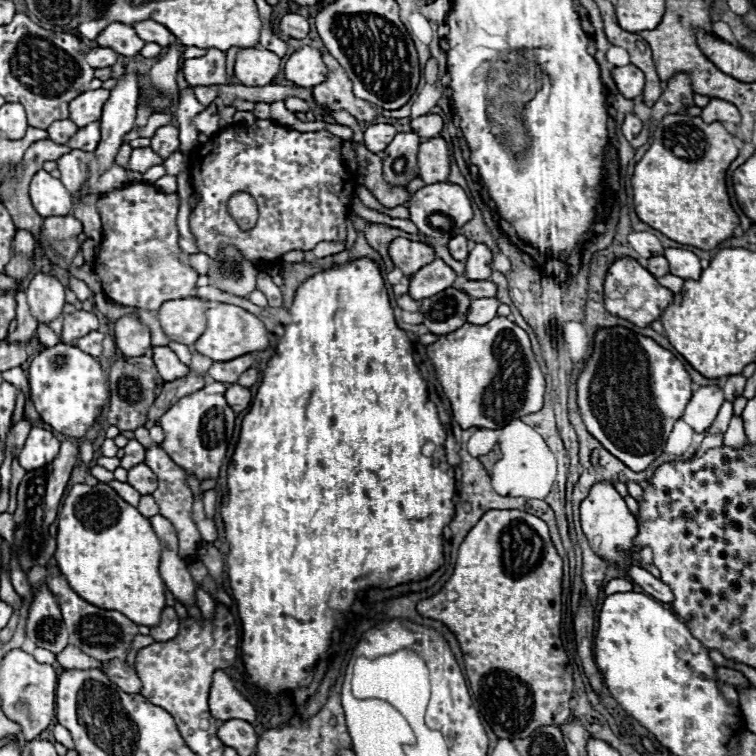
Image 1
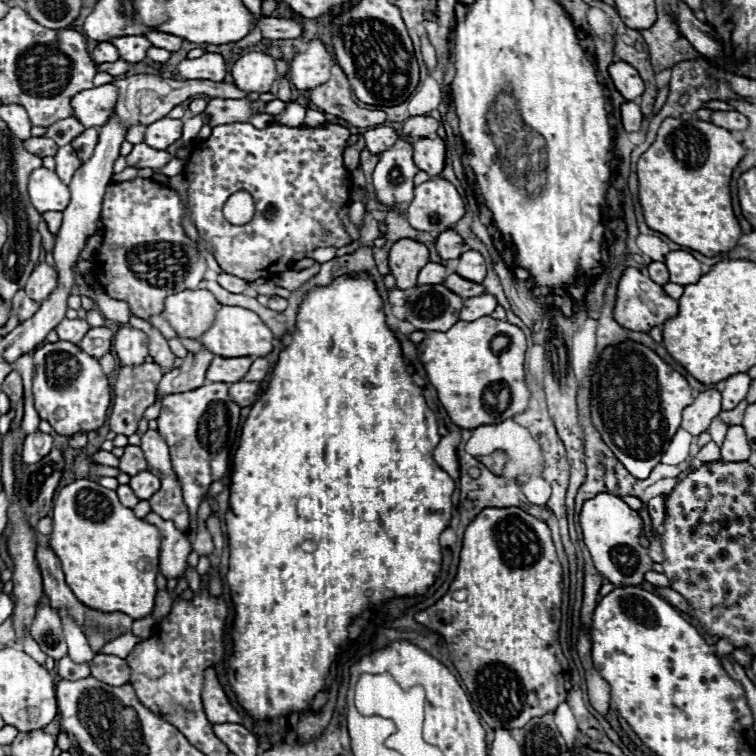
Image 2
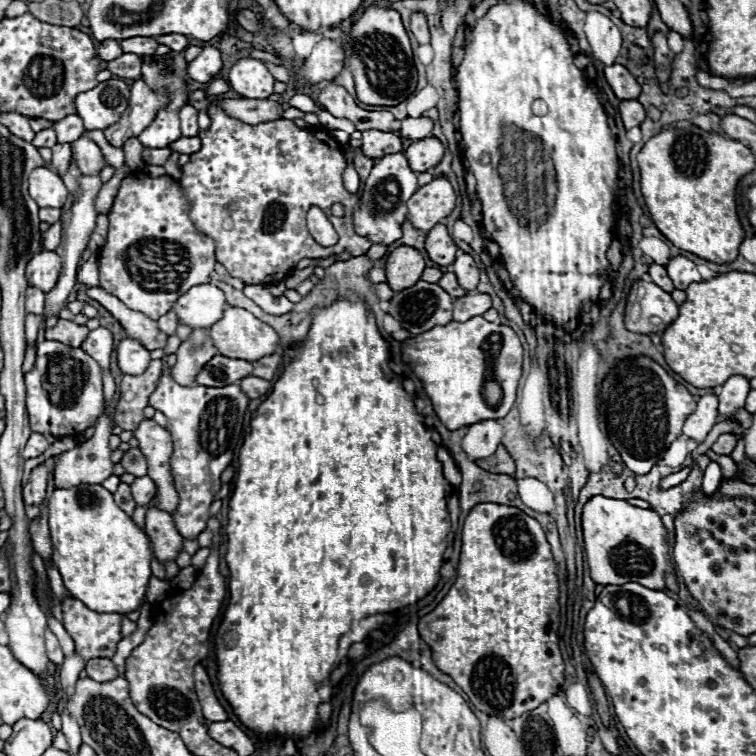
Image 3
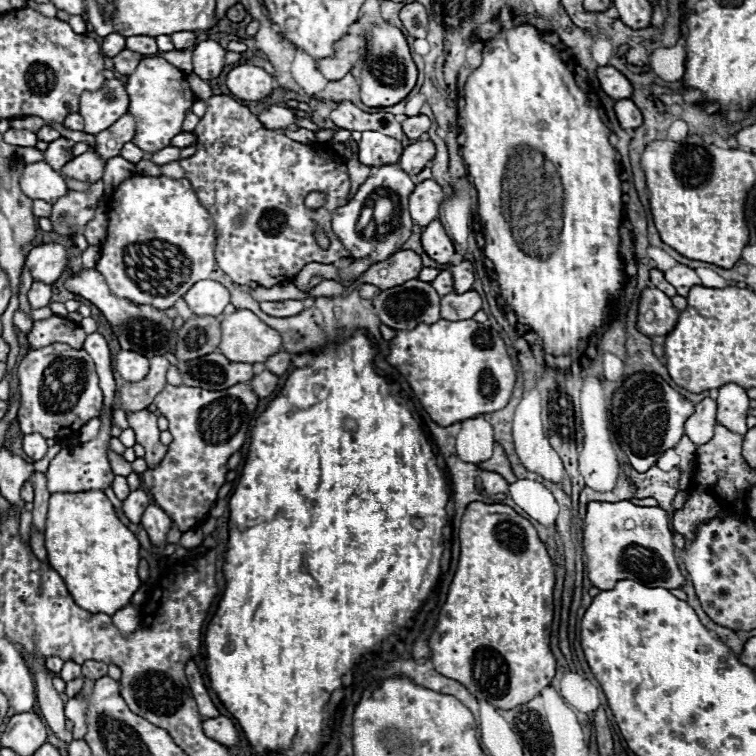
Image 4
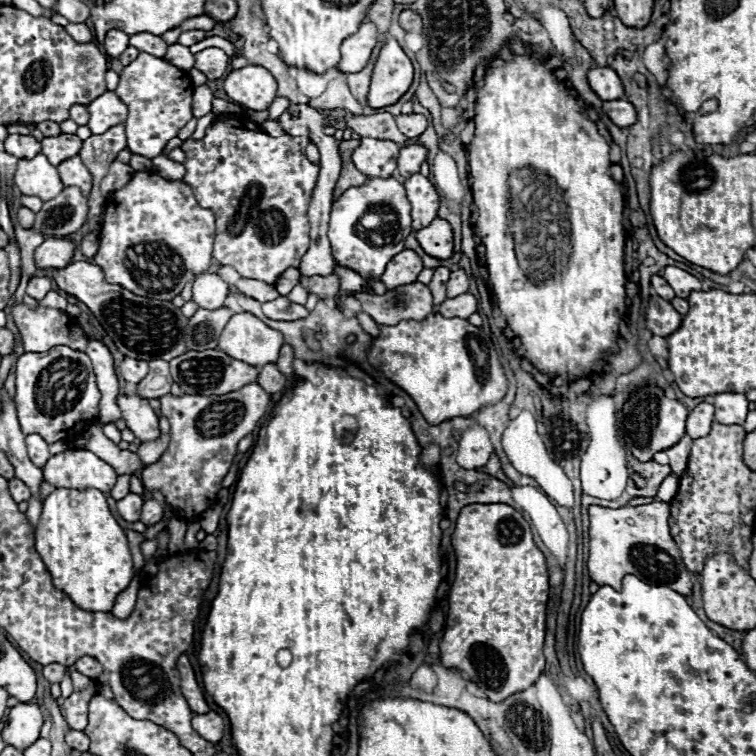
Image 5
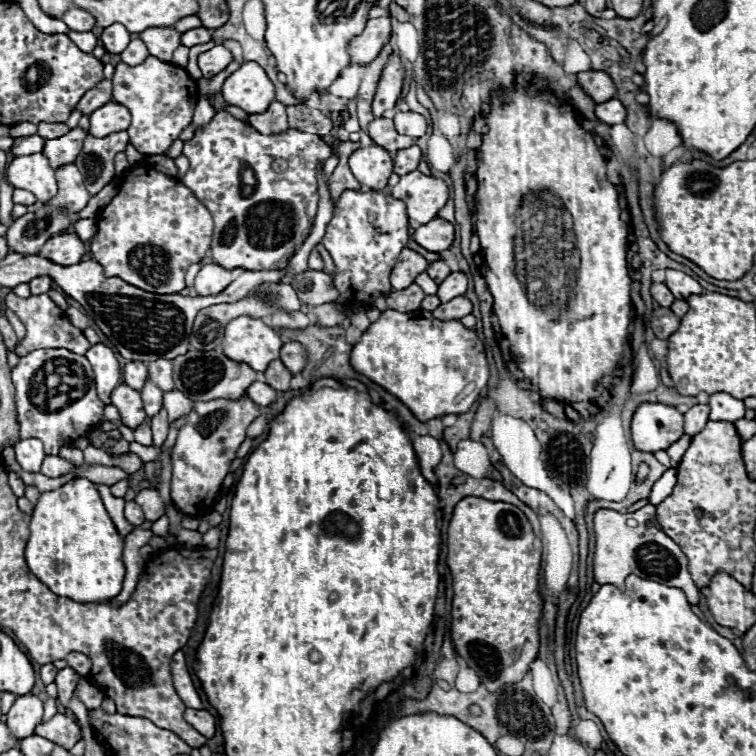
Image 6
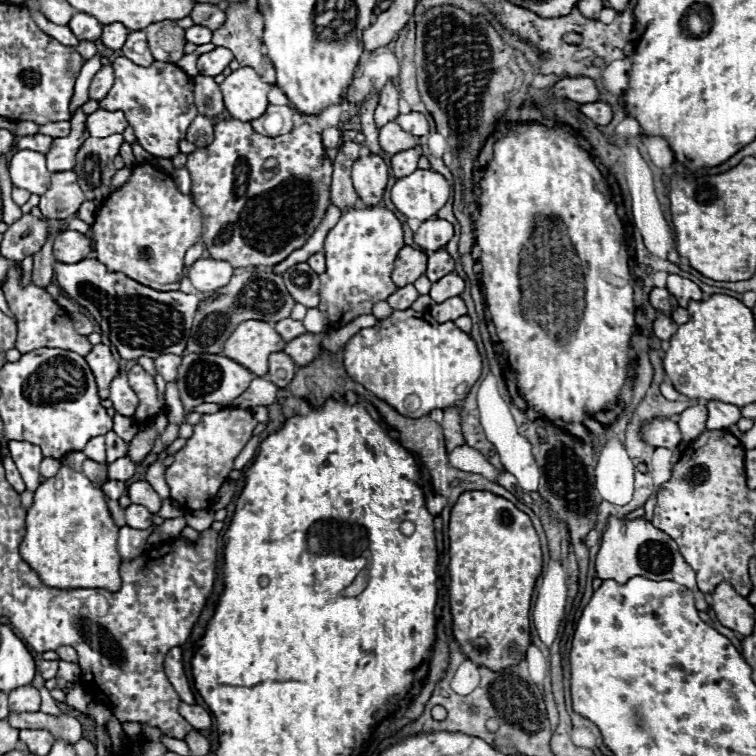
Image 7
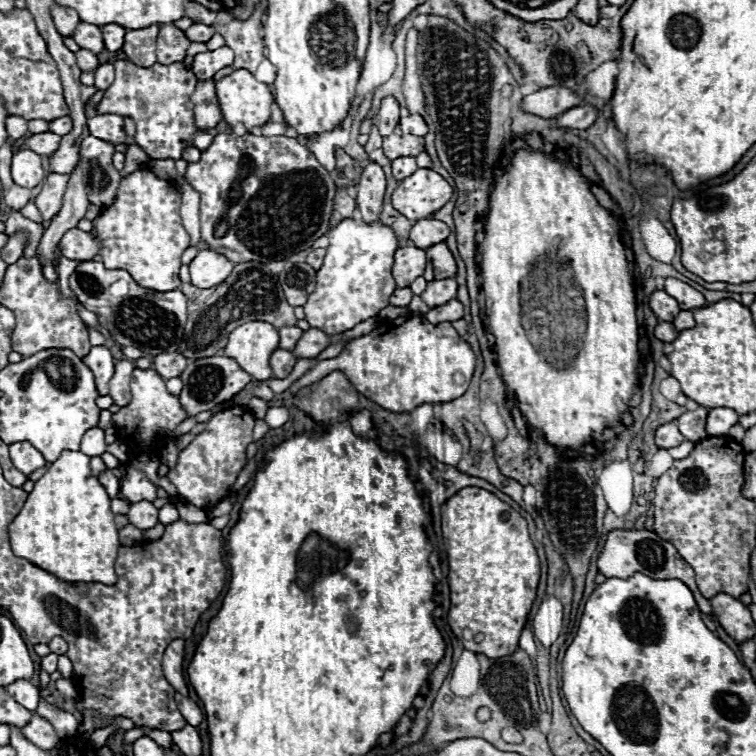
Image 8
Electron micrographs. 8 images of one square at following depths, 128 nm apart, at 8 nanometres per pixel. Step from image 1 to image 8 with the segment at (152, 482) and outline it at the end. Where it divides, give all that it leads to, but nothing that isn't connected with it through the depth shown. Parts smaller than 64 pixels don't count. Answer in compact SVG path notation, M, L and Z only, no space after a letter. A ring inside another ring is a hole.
M146 500L130 504L128 520L140 530L150 530L158 524L158 508L154 508L152 502L146 502Z

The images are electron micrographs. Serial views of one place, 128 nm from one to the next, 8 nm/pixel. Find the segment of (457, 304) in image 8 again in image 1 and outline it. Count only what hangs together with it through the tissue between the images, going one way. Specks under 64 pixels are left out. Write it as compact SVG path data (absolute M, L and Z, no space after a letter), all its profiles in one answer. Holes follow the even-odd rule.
M476 298L468 308L468 322L470 324L486 324L496 316L500 302L498 298Z

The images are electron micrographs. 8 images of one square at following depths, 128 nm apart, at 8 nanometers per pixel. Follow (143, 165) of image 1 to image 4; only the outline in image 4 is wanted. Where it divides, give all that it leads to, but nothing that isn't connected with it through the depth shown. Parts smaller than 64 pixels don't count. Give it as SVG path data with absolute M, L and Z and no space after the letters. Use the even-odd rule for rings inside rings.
M168 146L168 148L162 148L160 152L156 154L150 154L148 156L154 164L168 164L168 162L176 162L180 160L180 148L174 148L174 146Z

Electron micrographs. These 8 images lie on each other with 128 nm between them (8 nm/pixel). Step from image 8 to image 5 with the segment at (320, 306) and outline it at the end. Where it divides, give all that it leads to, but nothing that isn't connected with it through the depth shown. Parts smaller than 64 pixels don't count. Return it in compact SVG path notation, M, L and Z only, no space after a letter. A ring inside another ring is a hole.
M370 178L364 186L354 186L348 188L338 200L334 200L332 204L332 214L330 214L330 230L328 230L328 238L330 238L330 250L334 260L344 266L350 268L354 272L358 272L362 276L364 282L374 280L378 282L386 264L392 260L392 256L396 256L398 252L404 250L404 240L410 234L410 204L406 200L406 192L402 182L394 180L394 178ZM366 212L394 212L396 214L396 222L390 222L390 236L384 236L378 230L366 230L360 226L360 218Z

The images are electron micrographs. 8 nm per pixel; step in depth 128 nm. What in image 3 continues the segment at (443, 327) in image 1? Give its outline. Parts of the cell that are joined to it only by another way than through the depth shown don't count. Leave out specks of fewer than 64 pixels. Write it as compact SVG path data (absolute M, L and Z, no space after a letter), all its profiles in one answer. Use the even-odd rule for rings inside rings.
M418 280L414 286L392 296L388 314L412 334L426 332L426 328L442 326L452 320L452 296L438 284Z

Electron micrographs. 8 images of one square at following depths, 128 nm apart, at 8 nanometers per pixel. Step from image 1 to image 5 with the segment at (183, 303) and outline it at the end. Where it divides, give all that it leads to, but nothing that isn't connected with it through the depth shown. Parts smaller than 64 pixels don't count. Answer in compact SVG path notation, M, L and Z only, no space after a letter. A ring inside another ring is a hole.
M204 272L194 280L192 294L194 294L192 300L200 308L216 310L216 308L224 306L224 298L228 294L228 284L216 272Z

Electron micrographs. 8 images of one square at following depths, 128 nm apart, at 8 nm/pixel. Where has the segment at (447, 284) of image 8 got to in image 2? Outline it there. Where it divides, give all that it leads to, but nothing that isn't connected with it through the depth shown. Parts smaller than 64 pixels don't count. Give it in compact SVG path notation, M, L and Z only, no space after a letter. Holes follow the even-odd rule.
M468 250L460 256L460 264L458 264L456 272L458 272L458 276L466 276L466 280L478 280L478 284L480 284L486 276L486 262L480 252Z

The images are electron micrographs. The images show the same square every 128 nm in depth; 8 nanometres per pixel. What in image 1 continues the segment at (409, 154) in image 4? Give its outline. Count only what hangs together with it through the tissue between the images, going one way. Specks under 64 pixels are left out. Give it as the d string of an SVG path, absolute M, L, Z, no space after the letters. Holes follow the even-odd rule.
M430 138L420 144L418 168L420 168L420 178L426 184L448 180L450 156L448 156L448 144L444 142L444 138Z

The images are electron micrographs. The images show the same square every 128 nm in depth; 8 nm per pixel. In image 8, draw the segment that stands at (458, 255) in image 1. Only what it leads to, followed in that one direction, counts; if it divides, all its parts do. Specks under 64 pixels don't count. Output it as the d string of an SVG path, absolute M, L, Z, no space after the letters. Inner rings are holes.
M426 218L426 220L418 220L414 224L414 228L410 230L410 242L416 248L430 248L438 242L444 242L448 238L448 234L450 234L450 230L444 222Z

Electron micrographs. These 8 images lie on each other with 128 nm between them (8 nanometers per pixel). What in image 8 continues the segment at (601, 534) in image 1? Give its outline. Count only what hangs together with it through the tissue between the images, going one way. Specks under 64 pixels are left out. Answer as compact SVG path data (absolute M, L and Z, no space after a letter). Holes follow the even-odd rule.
M612 530L608 534L608 540L604 544L604 550L598 558L598 570L610 578L610 576L622 576L624 580L634 576L634 572L642 572L650 578L678 578L682 580L694 594L700 610L704 614L712 614L712 608L710 608L710 600L704 598L698 588L696 588L696 582L694 582L694 570L678 556L676 548L662 540L656 532L650 532L650 530Z

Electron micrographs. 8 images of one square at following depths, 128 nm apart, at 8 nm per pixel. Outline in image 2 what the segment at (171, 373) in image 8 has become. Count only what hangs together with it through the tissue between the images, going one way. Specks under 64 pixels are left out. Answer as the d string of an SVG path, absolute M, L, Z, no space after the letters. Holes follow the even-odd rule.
M154 362L142 366L122 366L116 378L116 398L110 414L110 430L116 434L134 434L144 410L156 402L156 386L162 378L162 368Z

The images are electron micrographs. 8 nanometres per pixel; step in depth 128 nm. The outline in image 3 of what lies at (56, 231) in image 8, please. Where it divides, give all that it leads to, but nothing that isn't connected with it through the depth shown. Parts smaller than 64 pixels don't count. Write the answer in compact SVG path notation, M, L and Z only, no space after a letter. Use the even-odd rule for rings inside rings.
M28 288L26 290L26 312L42 314L44 302L46 302L46 294L42 290L38 290L38 288Z

